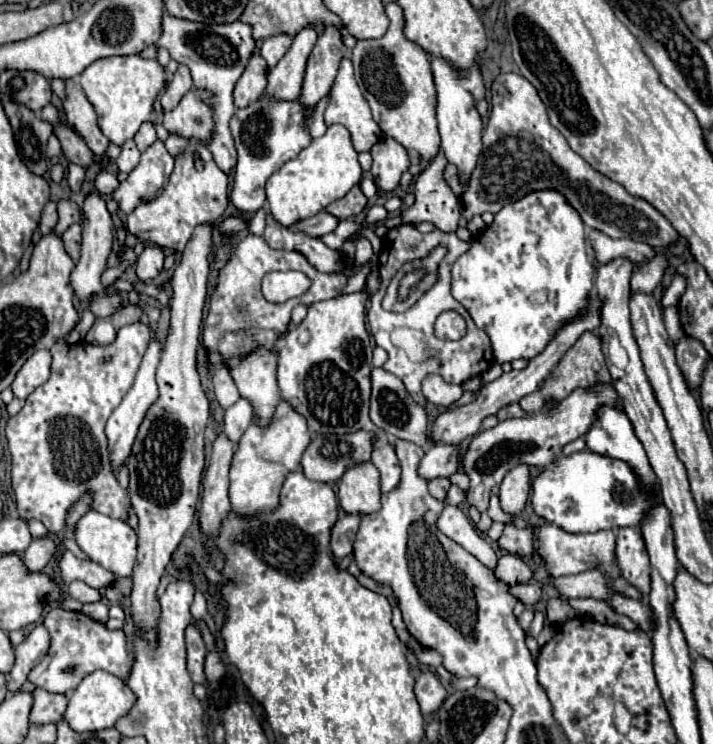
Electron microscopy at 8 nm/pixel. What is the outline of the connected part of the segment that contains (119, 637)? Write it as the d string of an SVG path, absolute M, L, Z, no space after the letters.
M59 606L43 618L43 624L51 634L51 650L45 660L29 672L31 684L51 694L65 694L67 690L77 688L81 678L93 670L105 670L121 680L129 676L133 654L127 648L123 630L107 630L101 622L91 620L83 612L67 612Z

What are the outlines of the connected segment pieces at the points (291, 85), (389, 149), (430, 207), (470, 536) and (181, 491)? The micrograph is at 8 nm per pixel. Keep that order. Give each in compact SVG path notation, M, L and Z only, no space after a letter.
M301 30L301 34L293 38L285 58L281 58L281 62L267 72L267 96L291 102L297 98L297 94L301 94L305 64L315 46L315 40L317 34L313 34L313 30Z
M381 138L377 146L371 148L373 156L373 168L371 174L375 178L375 184L381 192L391 194L403 176L403 172L409 170L409 156L407 150L393 138Z
M437 154L437 158L417 176L415 180L415 188L413 188L413 194L415 194L415 202L401 212L401 222L403 224L413 224L417 226L419 222L431 222L435 224L435 228L443 230L443 232L455 232L461 224L461 204L459 204L459 198L449 190L447 182L441 178L441 170L445 168L445 154Z
M451 504L443 506L443 512L437 518L437 528L447 538L457 542L463 550L473 554L485 568L495 570L495 566L497 566L497 552L493 550L491 542L487 538L483 538L475 530L471 520L457 506L451 506Z
M199 224L187 242L181 262L173 272L171 278L171 324L169 324L169 338L161 356L161 366L157 368L157 384L159 384L159 400L151 406L149 414L145 416L145 422L139 428L139 434L133 444L133 452L127 458L129 466L129 494L133 510L139 518L137 528L137 562L133 568L133 592L131 592L131 604L133 604L133 616L135 626L145 630L145 638L155 642L157 634L157 586L161 580L161 574L165 572L173 550L181 542L183 534L193 522L195 506L199 498L199 486L201 486L201 472L205 466L203 456L203 432L205 424L209 420L209 400L201 388L199 374L197 374L197 346L199 346L199 332L201 332L201 316L207 296L207 276L209 276L209 252L213 246L213 226L211 224Z

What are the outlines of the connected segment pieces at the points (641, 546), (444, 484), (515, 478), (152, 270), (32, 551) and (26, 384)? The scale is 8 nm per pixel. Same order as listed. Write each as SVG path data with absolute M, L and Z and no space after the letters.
M619 528L615 544L615 560L621 576L635 586L643 598L649 598L651 590L651 568L645 542L637 528Z
M435 478L433 482L429 482L429 492L431 492L433 498L437 498L437 500L445 500L449 486L451 486L451 484L449 484L447 478Z
M517 466L513 474L507 474L499 486L501 508L507 514L521 514L529 498L529 470L525 466Z
M147 246L143 250L143 254L137 258L135 266L137 266L137 276L141 282L149 282L153 278L159 276L159 272L163 270L163 250L157 246Z
M53 536L33 540L31 546L23 554L23 564L25 564L27 572L41 572L45 568L45 564L51 560L51 556L55 554L55 548L57 548L57 544L55 544Z
M37 350L17 372L17 378L11 384L11 390L17 398L27 398L37 386L45 384L49 378L51 354L49 350Z

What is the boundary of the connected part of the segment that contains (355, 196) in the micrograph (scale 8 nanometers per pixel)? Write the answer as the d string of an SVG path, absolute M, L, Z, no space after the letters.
M357 184L357 186L351 188L351 192L347 192L347 196L339 198L337 202L333 202L333 204L327 208L327 212L337 214L337 218L345 220L345 218L353 218L353 216L361 214L363 208L367 206L367 202L369 202L369 200L365 198L365 194L361 192L361 188L359 188L359 184Z

